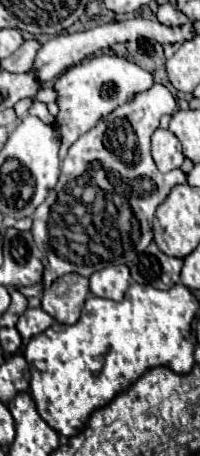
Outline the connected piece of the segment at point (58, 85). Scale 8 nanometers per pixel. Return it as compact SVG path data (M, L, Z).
M102 54L82 60L76 66L70 66L58 80L54 82L56 90L56 104L58 104L58 116L56 116L56 130L60 134L60 158L66 156L70 144L78 140L84 132L88 132L92 126L98 124L100 118L108 116L116 106L126 104L132 100L138 92L144 92L152 86L152 74L142 70L138 64L134 64L128 58L120 58L114 54Z

